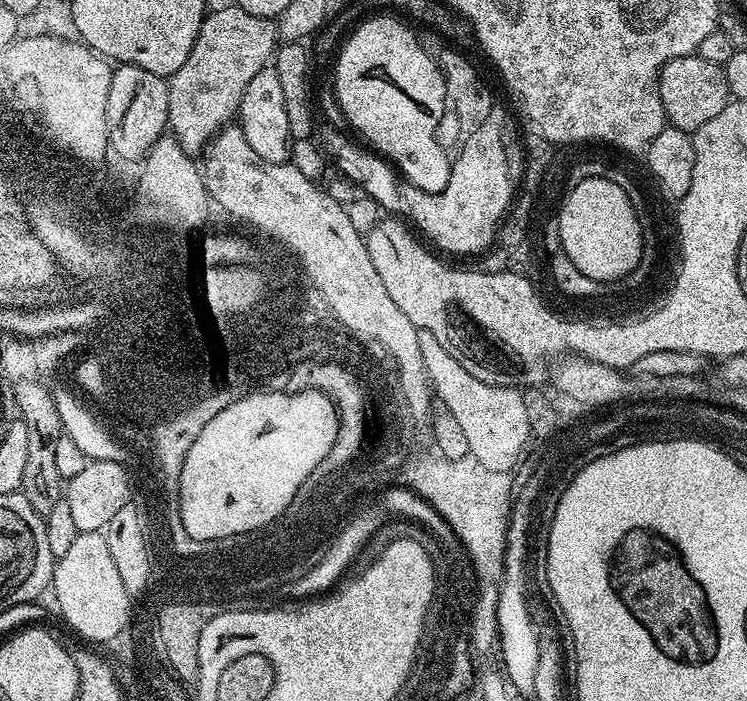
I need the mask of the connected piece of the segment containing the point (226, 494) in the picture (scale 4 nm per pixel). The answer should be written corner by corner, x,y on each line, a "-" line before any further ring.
296,392
292,395
285,393
283,396
251,396
246,398
243,394
237,395
231,404
218,414
210,422
206,423
205,429
195,439
186,454
185,464
182,466
180,476
180,512
182,524
188,534
195,539
214,540
224,539
227,536
241,536
244,533
267,529
275,525
294,499
296,491
302,486
307,476
322,462
328,449
332,446
334,429
338,424
338,413
327,395
309,392

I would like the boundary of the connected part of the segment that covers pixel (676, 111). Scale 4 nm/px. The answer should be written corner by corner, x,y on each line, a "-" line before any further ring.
699,54
671,59
660,72
657,88
669,125
689,134
694,134
720,114
731,97
723,65
708,62

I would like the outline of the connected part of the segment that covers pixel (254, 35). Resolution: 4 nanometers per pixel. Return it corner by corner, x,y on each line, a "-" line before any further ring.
235,6
216,8
213,12
211,9
205,15
202,26
198,30
198,38
194,38
190,58
186,58
182,66
178,66
176,73
167,77
170,94
168,127
184,152
203,153
213,136
239,113
242,94
246,94
246,86
250,86
258,70
269,67
273,63
277,47
278,24
275,19
246,14
246,10

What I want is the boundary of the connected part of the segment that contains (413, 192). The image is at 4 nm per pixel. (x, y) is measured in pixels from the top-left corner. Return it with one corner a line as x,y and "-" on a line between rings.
500,106
492,107
490,114
486,114
486,122
478,130
467,133
462,143
468,147
468,162
452,160
446,190
427,192
405,183
402,212
416,223
415,231
421,237
424,235
429,245
437,244
444,252
468,256
471,252
483,253
497,239
498,229
514,200
508,148
504,145
504,112

